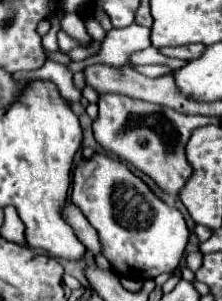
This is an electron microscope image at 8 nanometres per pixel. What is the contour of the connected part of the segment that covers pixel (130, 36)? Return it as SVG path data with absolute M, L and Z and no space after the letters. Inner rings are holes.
M128 25L124 29L112 29L106 39L102 41L100 53L96 57L84 59L80 62L70 62L67 64L73 73L84 69L86 65L92 63L106 63L106 65L130 65L130 55L136 51L142 51L150 47L150 27L142 25Z

